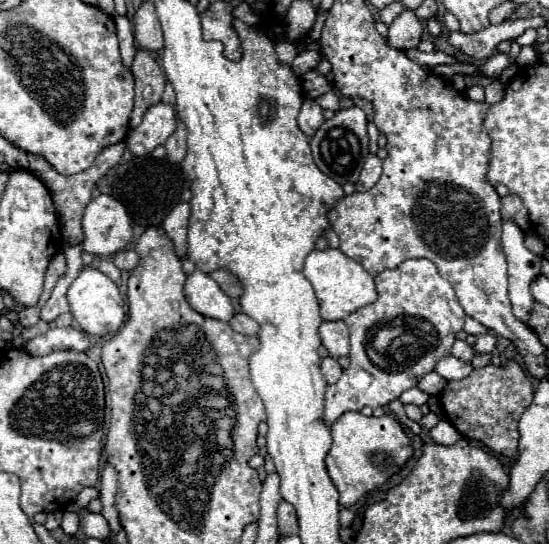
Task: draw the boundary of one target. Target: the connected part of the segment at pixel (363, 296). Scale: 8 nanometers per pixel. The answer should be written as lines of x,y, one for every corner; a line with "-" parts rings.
336,248
312,250
304,262
304,276
314,286
322,320
344,320
358,308
372,304
378,296
374,288
374,276
370,276
356,260
348,258

